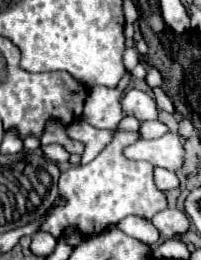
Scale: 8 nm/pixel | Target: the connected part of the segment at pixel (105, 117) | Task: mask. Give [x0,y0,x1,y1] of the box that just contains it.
[83,72,131,128]

